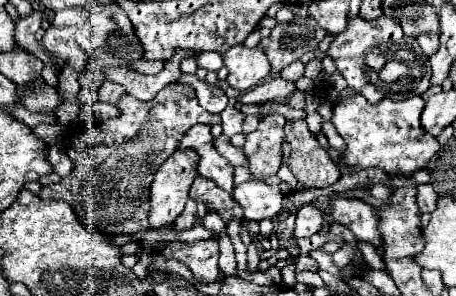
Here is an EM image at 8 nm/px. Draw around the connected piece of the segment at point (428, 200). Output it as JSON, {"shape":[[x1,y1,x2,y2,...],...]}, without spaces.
{"shape":[[422,183,418,185,418,207,422,213,432,213,434,211,434,205,436,205,436,191,432,189,430,183]]}

